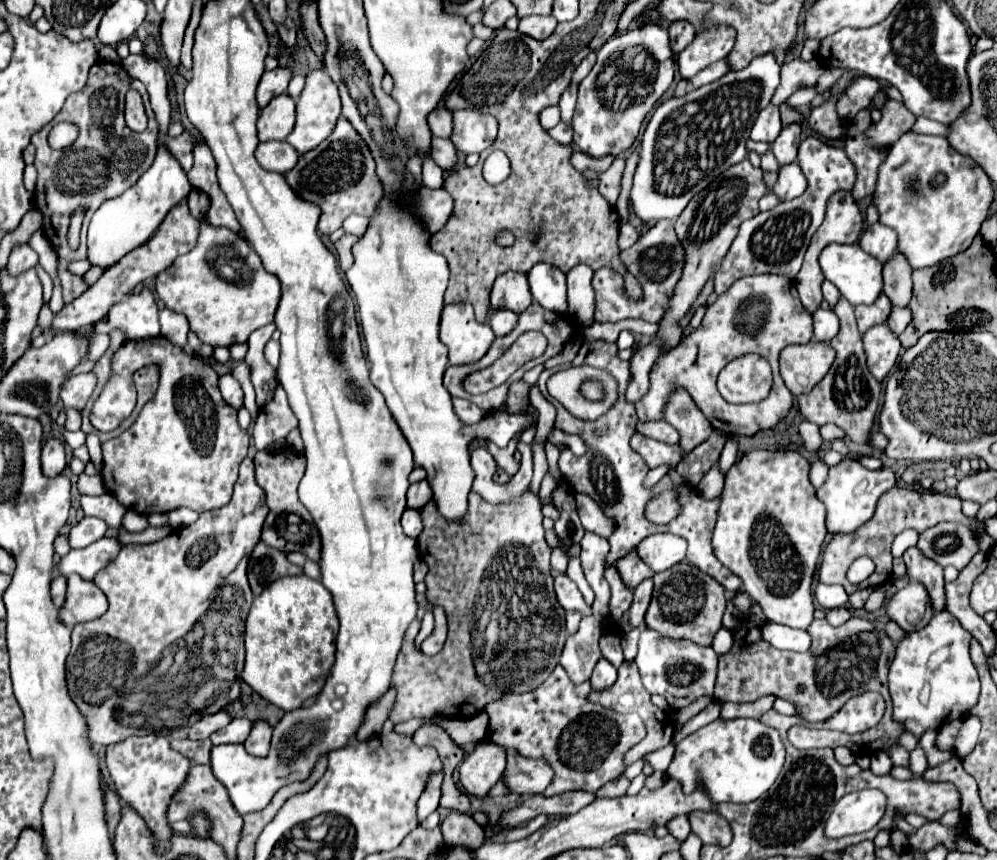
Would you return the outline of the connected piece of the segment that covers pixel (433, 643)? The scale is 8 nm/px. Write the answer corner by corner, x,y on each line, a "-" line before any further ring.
434,606
434,618
436,618
436,628
434,628
434,634
430,638
426,638
422,644
420,644
420,650
426,654
426,656
434,656
442,650
444,642
446,642
446,632
448,632
448,624
446,624
446,614
440,606

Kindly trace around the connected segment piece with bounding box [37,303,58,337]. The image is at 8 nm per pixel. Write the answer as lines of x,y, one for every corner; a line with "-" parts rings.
44,303
40,311
37,324
43,329
43,335
46,337
54,337
58,334
58,332
52,329
51,326
53,316
54,314
50,310
48,304

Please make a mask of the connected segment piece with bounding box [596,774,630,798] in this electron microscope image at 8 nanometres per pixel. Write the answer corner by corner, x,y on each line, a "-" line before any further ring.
622,774
618,780
612,780
610,784
602,786
598,792
596,792
596,798
618,798
618,796
624,796
626,790
630,786
630,780

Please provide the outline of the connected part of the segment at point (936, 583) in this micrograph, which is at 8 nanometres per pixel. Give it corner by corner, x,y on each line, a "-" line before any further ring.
910,548
904,554
904,562
906,562
910,578
920,582
928,590
934,612
946,610
946,606
944,606
946,604
946,592
944,592
942,568
934,560
926,558
918,548

